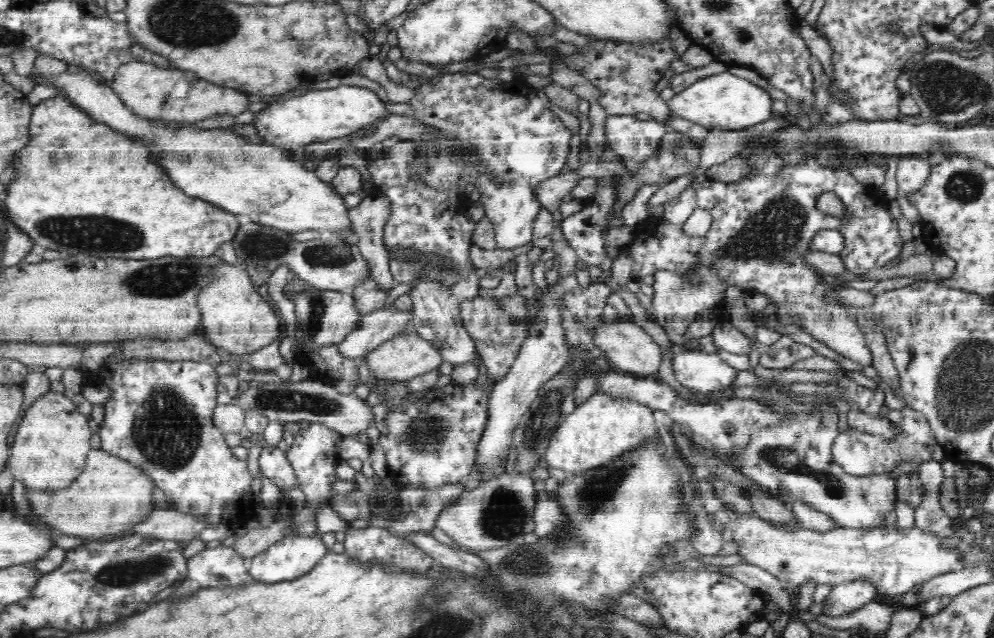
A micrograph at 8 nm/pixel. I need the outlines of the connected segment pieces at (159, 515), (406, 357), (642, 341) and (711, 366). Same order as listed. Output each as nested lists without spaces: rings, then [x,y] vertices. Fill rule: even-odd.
[[[156,508],[148,518],[132,526],[134,533],[171,541],[191,541],[200,536],[208,525],[189,514],[170,508]]]
[[[417,333],[400,334],[365,356],[365,364],[370,372],[383,381],[408,381],[415,376],[438,369],[442,362],[444,359],[440,353]]]
[[[620,319],[612,324],[604,322],[597,327],[590,327],[589,330],[594,347],[601,350],[601,356],[605,357],[611,365],[614,365],[614,369],[636,372],[638,376],[652,376],[652,372],[658,370],[658,366],[662,362],[658,344],[632,320]]]
[[[678,352],[673,354],[672,368],[682,386],[705,394],[728,387],[736,378],[736,370],[719,353]]]

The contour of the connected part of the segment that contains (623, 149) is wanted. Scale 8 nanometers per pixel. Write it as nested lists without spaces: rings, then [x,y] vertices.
[[[614,115],[609,116],[605,122],[605,135],[612,152],[626,159],[633,159],[636,164],[648,160],[654,156],[659,149],[662,136],[667,133],[668,127],[656,120],[642,121],[636,115]]]

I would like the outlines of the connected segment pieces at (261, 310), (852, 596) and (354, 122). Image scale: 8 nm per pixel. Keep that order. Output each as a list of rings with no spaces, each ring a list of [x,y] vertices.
[[[224,262],[215,266],[208,277],[206,286],[198,292],[197,307],[202,312],[203,332],[209,343],[239,359],[279,340],[282,330],[279,318],[255,290],[244,268]]]
[[[864,581],[842,582],[838,586],[833,586],[826,596],[823,614],[837,617],[860,608],[864,603],[872,602],[874,598],[876,589],[872,584]]]
[[[341,85],[332,90],[314,90],[291,94],[274,101],[255,114],[253,130],[263,142],[274,144],[291,153],[304,145],[331,141],[358,132],[366,126],[376,125],[389,115],[386,103],[376,92],[358,86]]]

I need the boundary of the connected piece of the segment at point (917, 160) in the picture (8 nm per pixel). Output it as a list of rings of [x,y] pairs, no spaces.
[[[927,155],[901,156],[895,175],[897,188],[906,198],[920,194],[932,167]]]

